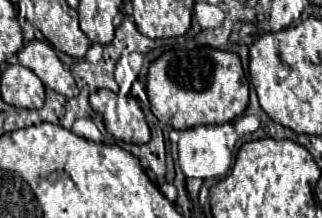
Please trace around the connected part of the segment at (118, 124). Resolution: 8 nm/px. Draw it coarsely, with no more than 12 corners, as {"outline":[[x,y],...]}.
{"outline":[[111,90],[89,96],[111,136],[149,142],[149,126],[133,96]]}

